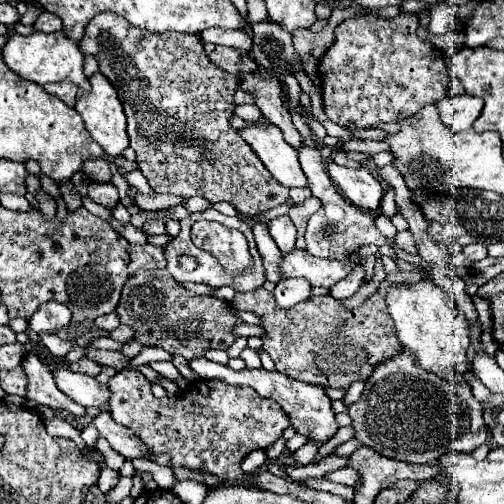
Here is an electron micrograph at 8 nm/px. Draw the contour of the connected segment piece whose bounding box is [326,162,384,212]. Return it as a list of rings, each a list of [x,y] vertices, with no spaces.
[[[330,162],[326,170],[350,204],[364,208],[366,212],[372,212],[380,206],[384,192],[380,182],[370,174],[368,168],[344,168]]]

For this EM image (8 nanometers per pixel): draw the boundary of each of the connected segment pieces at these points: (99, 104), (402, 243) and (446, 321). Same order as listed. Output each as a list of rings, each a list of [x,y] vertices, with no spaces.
[[[96,72],[90,78],[90,92],[78,92],[76,98],[76,112],[82,116],[86,130],[90,132],[90,136],[102,146],[102,150],[112,156],[118,158],[122,156],[122,152],[128,148],[128,132],[126,132],[126,116],[122,112],[122,104],[116,96],[116,90],[112,88],[112,84],[108,84],[108,80]]]
[[[410,230],[398,232],[394,242],[396,242],[402,250],[406,250],[408,254],[416,254],[416,252],[418,252],[418,246],[416,246],[416,242],[414,242],[414,238],[412,238],[412,232],[410,232]]]
[[[426,280],[414,286],[396,286],[390,288],[386,302],[396,326],[396,336],[416,356],[418,368],[436,376],[444,376],[446,370],[452,370],[452,378],[468,372],[468,322],[464,314],[458,310],[458,306],[444,294],[442,288]]]

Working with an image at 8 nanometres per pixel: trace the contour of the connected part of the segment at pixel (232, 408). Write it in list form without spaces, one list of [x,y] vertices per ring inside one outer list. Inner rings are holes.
[[[120,370],[108,384],[112,388],[112,418],[144,442],[148,460],[170,468],[200,470],[218,476],[222,484],[242,478],[240,464],[244,456],[276,442],[290,426],[290,418],[280,410],[280,404],[258,396],[248,386],[198,380],[174,402],[170,398],[154,398],[150,382],[138,370]]]

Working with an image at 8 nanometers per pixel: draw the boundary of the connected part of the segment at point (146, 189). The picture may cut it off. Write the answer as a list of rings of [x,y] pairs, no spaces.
[[[134,170],[134,172],[124,172],[124,174],[122,174],[122,178],[124,178],[124,180],[132,186],[132,188],[136,188],[138,192],[142,192],[142,194],[146,194],[146,196],[154,194],[154,190],[150,188],[148,180],[144,178],[144,174],[142,174],[140,170]]]

